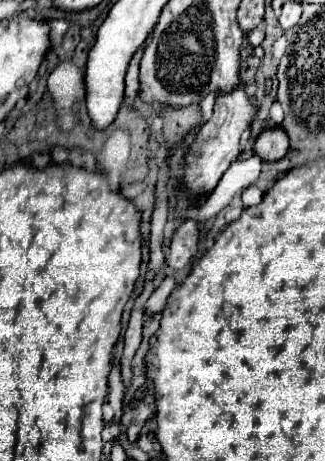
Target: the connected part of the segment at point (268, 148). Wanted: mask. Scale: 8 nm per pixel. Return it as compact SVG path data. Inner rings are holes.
M278 125L264 129L254 143L254 153L264 161L276 161L288 151L288 133Z

